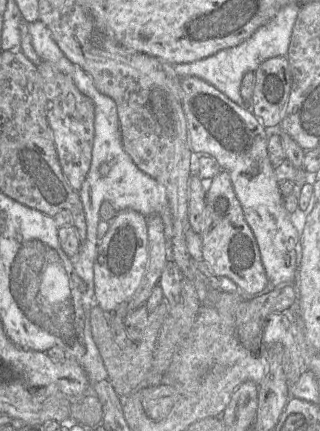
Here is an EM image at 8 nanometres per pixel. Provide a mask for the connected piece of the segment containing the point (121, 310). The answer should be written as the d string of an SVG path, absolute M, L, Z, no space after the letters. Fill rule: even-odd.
M150 215L147 218L148 235L148 264L142 282L135 293L121 303L110 317L125 317L140 305L145 304L153 287L158 283L160 275L170 258L169 243L164 235L164 225L158 215Z

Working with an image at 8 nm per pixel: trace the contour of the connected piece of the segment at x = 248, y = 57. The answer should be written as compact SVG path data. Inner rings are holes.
M297 2L283 6L272 19L260 26L242 43L222 49L200 60L175 64L173 65L175 72L181 78L188 76L198 77L214 86L236 104L245 106L246 102L240 95L240 85L244 74L254 72L268 58L286 56L300 7L301 3Z

